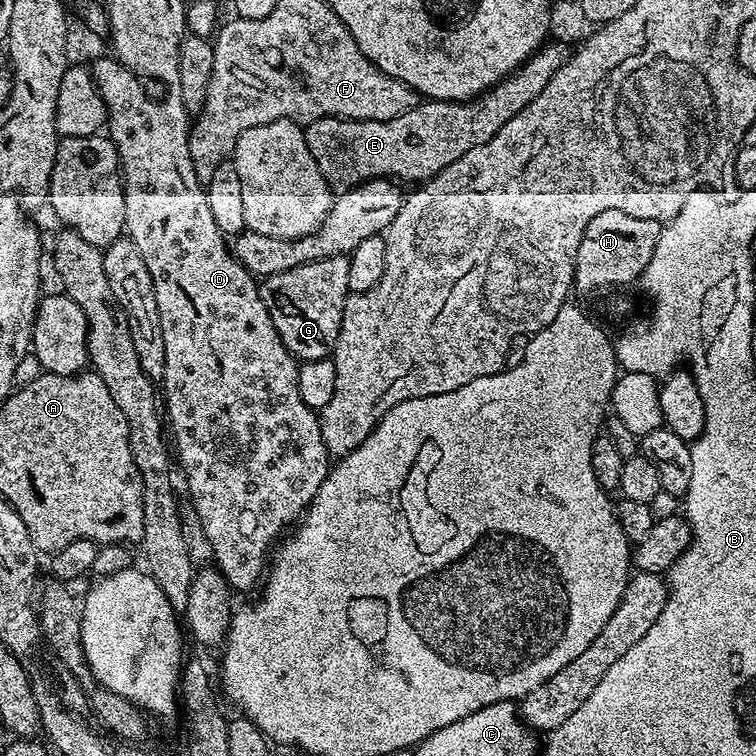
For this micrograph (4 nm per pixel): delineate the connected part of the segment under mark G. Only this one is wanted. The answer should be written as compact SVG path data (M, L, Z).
M331 256L314 262L306 262L302 266L294 266L294 270L286 270L282 274L265 276L259 281L260 297L290 354L297 361L327 360L332 355L332 347L336 345L338 330L342 326L342 310L349 298L350 262L348 256Z

